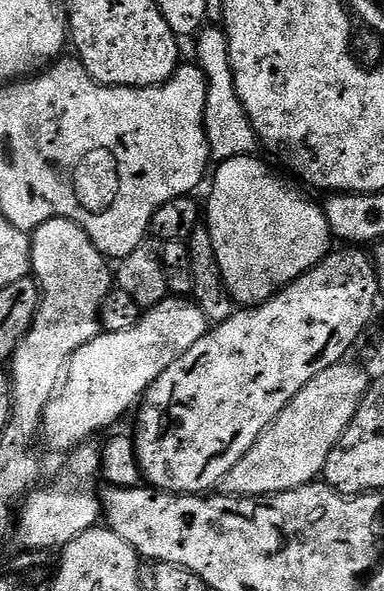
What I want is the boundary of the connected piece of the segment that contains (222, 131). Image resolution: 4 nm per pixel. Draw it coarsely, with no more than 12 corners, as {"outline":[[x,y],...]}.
{"outline":[[225,28],[197,34],[210,156],[249,157],[260,142],[240,99]]}

